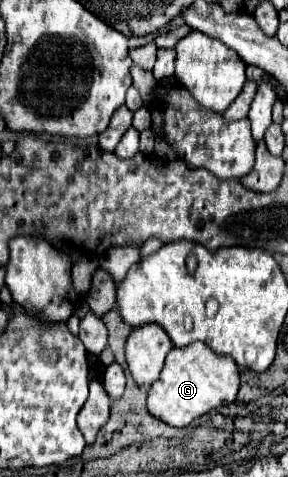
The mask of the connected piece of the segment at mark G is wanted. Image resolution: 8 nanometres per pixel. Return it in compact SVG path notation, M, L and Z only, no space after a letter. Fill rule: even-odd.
M192 343L186 347L172 347L166 355L160 379L148 389L146 407L148 413L172 427L188 427L194 419L224 407L236 399L240 385L238 365L230 357L220 357L202 343Z

